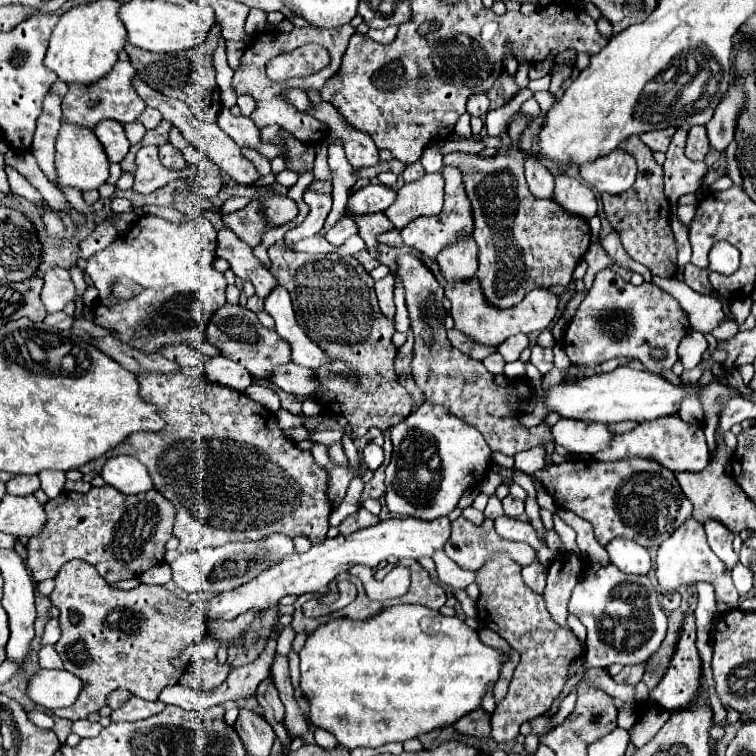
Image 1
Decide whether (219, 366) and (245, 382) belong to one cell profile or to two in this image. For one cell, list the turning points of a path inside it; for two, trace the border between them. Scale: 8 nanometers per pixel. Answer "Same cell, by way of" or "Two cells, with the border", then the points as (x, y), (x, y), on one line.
Same cell, by way of (238, 385)

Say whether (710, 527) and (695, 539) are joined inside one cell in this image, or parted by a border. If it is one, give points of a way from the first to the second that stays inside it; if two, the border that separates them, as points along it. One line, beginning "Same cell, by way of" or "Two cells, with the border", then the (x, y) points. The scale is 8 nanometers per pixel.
Two cells, with the border (704, 525), (704, 531), (707, 537), (707, 542), (709, 543), (711, 550), (713, 550), (713, 552), (726, 564), (726, 567), (731, 570)

